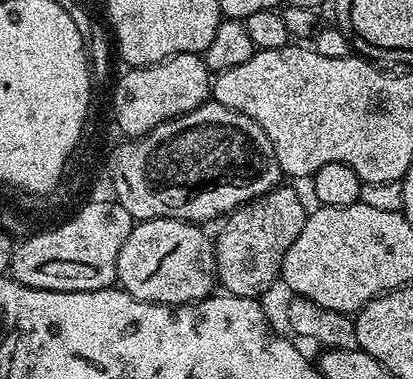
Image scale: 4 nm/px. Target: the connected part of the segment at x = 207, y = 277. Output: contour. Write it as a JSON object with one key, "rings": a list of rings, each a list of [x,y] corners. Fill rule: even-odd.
{"rings":[[[173,218],[138,221],[132,227],[121,254],[117,254],[115,278],[118,287],[133,298],[150,304],[196,304],[217,288],[215,246],[198,224]]]}

